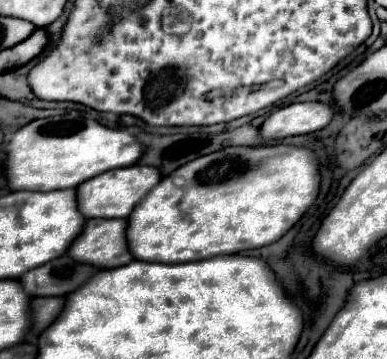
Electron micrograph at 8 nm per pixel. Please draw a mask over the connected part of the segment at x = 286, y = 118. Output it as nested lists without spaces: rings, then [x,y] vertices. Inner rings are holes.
[[[293,103],[275,111],[261,127],[259,133],[265,139],[285,139],[293,135],[307,135],[323,129],[331,117],[333,109],[323,103]]]

